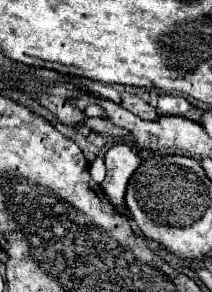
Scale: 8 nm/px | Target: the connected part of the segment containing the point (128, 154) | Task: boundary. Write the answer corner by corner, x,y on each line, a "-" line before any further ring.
118,142
106,152
104,162
106,162
106,178
102,182
102,188
108,200
116,206
116,210
122,214
128,214
126,200
124,200
126,186
134,170
142,164
142,158
134,146

